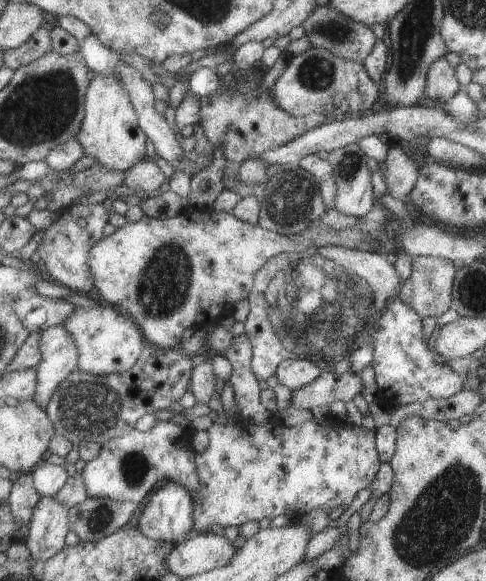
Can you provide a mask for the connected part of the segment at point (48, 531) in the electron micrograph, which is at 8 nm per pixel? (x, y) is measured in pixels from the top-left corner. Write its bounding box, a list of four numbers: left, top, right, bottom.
[24,497,69,561]

